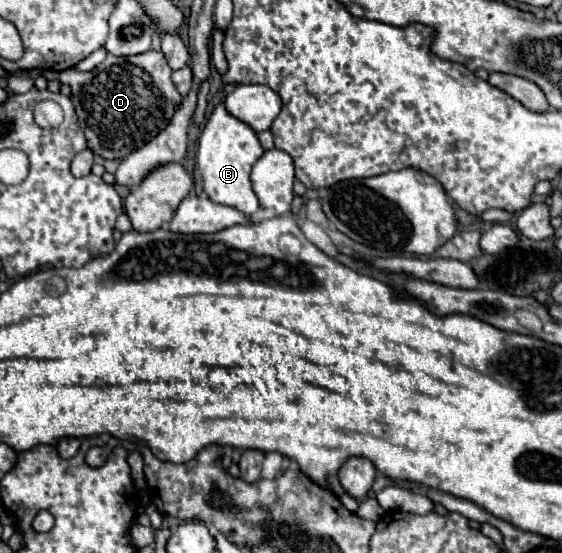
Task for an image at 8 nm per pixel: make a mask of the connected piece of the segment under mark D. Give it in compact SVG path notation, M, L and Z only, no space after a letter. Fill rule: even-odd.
M150 50L136 56L112 56L108 54L102 64L92 72L68 70L28 70L28 76L36 80L44 76L48 82L58 80L72 88L72 104L78 114L80 128L88 140L88 148L102 158L126 158L136 148L142 148L150 138L166 128L174 116L182 96L170 80L170 66L162 52Z

